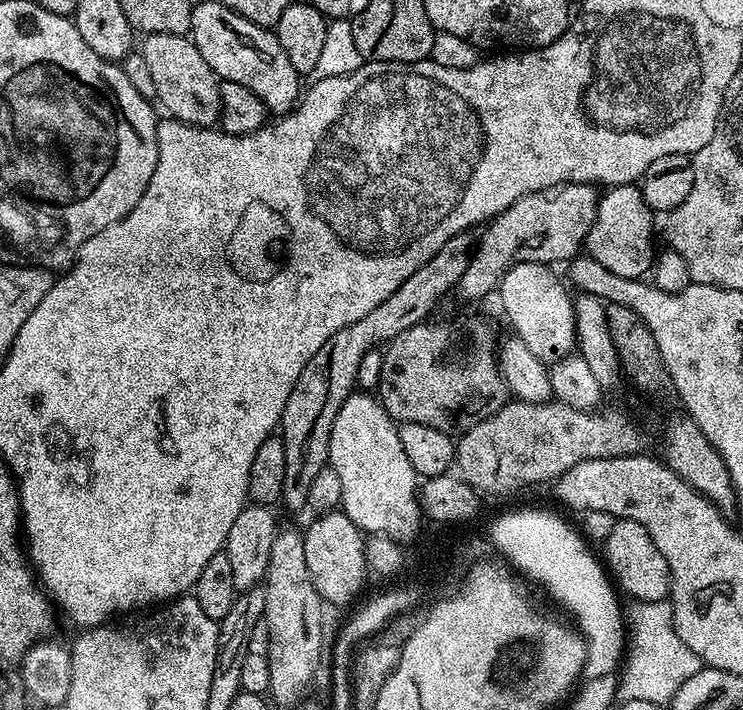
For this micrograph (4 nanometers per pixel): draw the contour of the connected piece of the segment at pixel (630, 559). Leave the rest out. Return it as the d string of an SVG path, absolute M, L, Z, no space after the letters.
M617 519L614 530L610 530L610 534L604 539L602 551L604 551L604 556L602 552L603 563L615 587L623 595L625 592L632 600L645 600L646 602L669 599L672 575L666 566L666 558L662 558L658 546L654 546L654 538L646 534L646 526L638 526L638 522L633 520Z

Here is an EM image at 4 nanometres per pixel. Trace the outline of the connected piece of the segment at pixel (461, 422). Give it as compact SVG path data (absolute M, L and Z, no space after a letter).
M472 320L469 324L464 324L461 328L455 328L452 324L432 324L425 322L415 324L410 330L398 334L395 338L388 341L383 349L384 357L382 358L382 374L380 375L380 387L378 389L378 399L387 410L389 416L397 422L409 420L410 422L422 422L422 426L434 426L434 430L442 430L449 434L459 434L465 432L470 426L490 418L498 410L502 410L504 404L509 403L510 393L508 385L504 383L503 376L500 375L500 366L498 363L498 339L492 333L492 328L484 320Z

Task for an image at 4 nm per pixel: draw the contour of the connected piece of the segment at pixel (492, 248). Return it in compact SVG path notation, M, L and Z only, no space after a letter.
M559 184L556 188L518 198L514 206L488 221L481 231L484 233L479 233L476 253L466 274L462 274L458 292L468 300L480 300L499 289L500 280L515 264L557 266L581 255L600 198L601 193L594 184Z

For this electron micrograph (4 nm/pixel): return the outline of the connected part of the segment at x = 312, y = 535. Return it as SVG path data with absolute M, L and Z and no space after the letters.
M333 510L315 517L309 528L303 529L306 546L306 567L310 569L310 582L318 590L325 605L348 604L364 588L364 579L370 573L364 553L365 533L361 532L343 510Z

